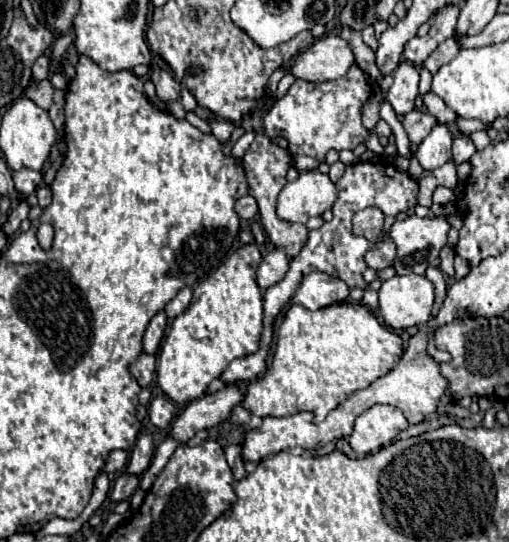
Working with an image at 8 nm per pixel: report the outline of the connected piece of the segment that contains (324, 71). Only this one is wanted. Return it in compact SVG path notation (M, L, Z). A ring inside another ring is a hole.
M325 35L317 39L307 51L297 55L297 59L291 63L291 73L295 79L323 83L339 79L353 63L355 57L349 43L337 35Z

